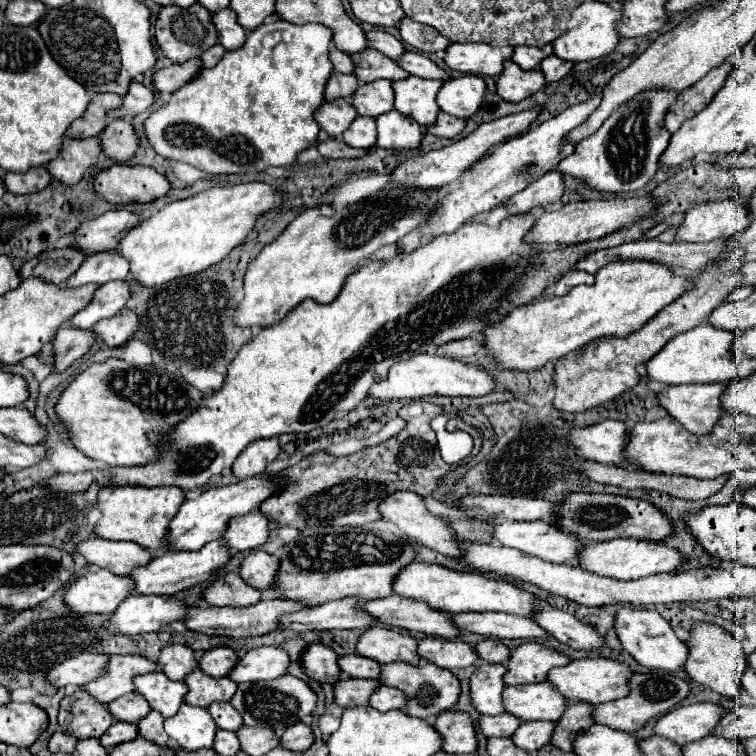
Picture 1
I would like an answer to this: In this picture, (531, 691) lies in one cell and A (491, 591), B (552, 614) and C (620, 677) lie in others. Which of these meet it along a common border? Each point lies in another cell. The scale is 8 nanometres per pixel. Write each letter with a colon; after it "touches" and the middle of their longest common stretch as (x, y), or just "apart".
A: apart
B: apart
C: touches (558, 689)

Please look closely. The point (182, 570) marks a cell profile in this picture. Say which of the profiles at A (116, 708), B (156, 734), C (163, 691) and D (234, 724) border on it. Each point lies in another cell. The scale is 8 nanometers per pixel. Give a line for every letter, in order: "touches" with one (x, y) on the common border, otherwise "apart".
A: apart
B: apart
C: apart
D: apart

